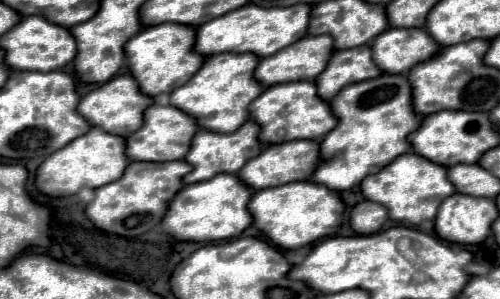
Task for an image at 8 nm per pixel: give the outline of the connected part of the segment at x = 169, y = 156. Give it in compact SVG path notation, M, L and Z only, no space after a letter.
M152 104L144 114L144 128L128 136L128 158L130 160L148 160L148 162L170 162L180 160L190 152L190 144L198 132L198 124L194 124L194 116L186 116L186 112L178 112L178 108L170 108L170 104Z

